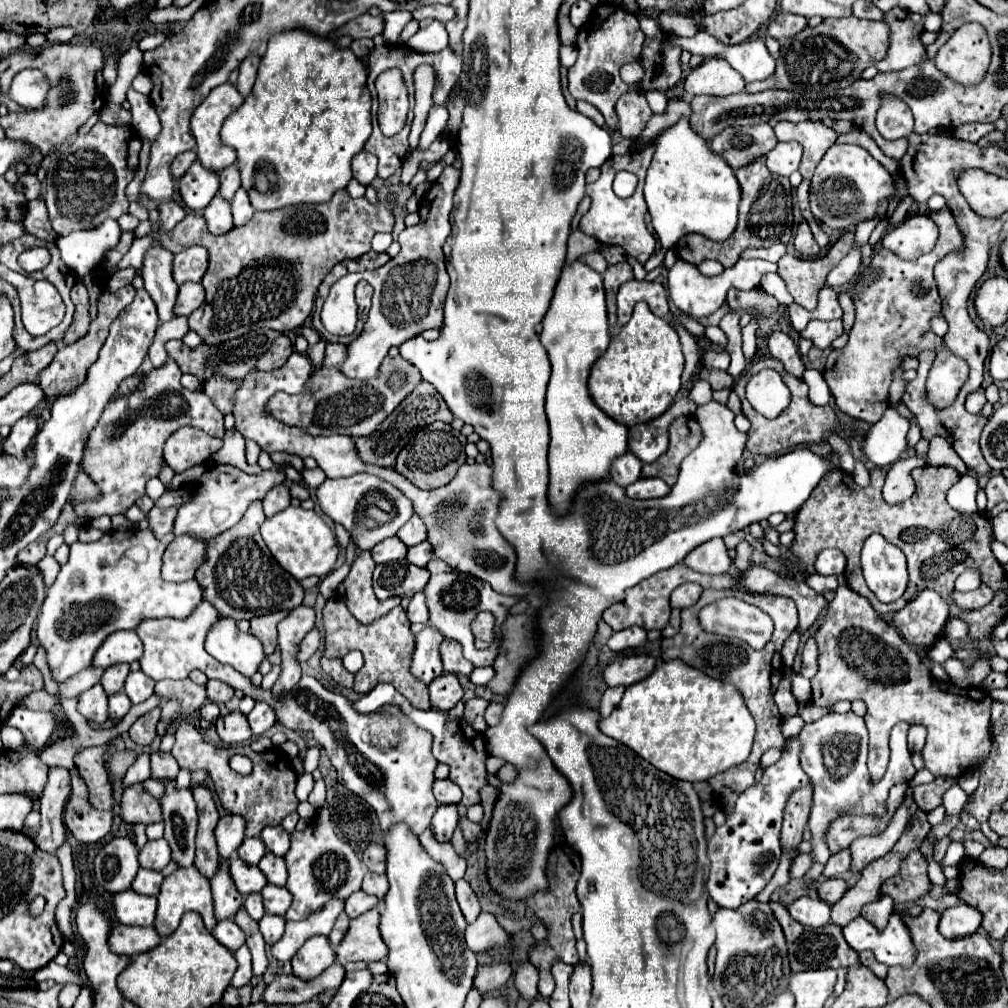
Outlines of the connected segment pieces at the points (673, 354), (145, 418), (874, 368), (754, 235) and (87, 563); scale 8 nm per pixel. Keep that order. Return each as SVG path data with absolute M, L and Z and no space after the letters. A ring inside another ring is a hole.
M644 301L636 303L632 319L612 337L610 347L590 369L588 391L592 401L614 421L634 427L660 417L680 391L684 355L676 331L656 317Z
M168 359L160 369L152 369L144 375L144 381L136 393L128 397L118 397L108 403L92 437L88 439L88 449L84 451L82 469L94 479L102 489L100 501L88 501L76 505L78 513L88 513L90 517L118 515L126 513L128 507L144 495L146 481L158 477L162 463L162 447L166 439L180 427L192 425L208 435L224 437L224 415L212 405L204 391L188 391L180 385L182 371Z
M948 207L940 211L926 211L926 215L938 225L936 247L914 261L900 261L894 253L878 249L870 261L876 277L866 285L858 275L848 289L856 305L856 323L850 331L850 339L842 349L832 349L826 361L824 379L834 395L836 407L858 421L878 421L888 409L888 387L892 383L894 367L900 367L906 357L916 357L924 349L936 349L942 343L930 329L930 319L940 315L942 299L934 281L934 265L950 253L964 249L964 237Z
M758 157L756 161L752 161L746 167L740 167L736 171L736 179L740 183L742 201L740 201L740 221L738 221L736 231L732 233L732 237L728 237L728 241L716 243L716 241L708 241L706 237L700 237L700 235L684 235L676 243L676 253L680 259L684 259L692 265L700 265L706 259L716 259L724 267L732 267L732 265L736 265L736 261L740 259L740 253L744 249L770 247L776 241L790 241L790 237L792 237L790 181L784 177L774 177L766 167L764 157Z
M150 529L110 531L100 541L76 541L70 545L70 559L48 587L36 629L38 643L46 649L48 665L58 683L90 667L98 645L102 645L110 633L136 629L136 625L148 617L186 619L198 607L204 599L198 581L166 583L162 579L164 549L164 543L160 543ZM94 605L110 607L112 613L100 621L100 611Z

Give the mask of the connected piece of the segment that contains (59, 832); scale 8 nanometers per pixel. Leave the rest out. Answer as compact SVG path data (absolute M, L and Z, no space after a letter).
M50 769L48 785L40 797L40 813L42 827L36 835L38 849L56 855L56 851L66 843L66 827L64 827L64 805L70 797L70 773L68 769Z

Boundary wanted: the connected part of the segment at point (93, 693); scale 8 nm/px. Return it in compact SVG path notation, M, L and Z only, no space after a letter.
M94 685L78 697L78 711L94 723L104 723L108 719L108 697L102 685Z

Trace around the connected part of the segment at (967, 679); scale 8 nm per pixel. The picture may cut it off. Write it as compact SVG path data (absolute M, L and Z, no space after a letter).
M956 657L948 659L942 667L948 673L950 681L958 687L978 687L982 683L982 679L990 673L990 665L986 661L978 661L972 669L966 669L962 665L962 661L958 661Z

